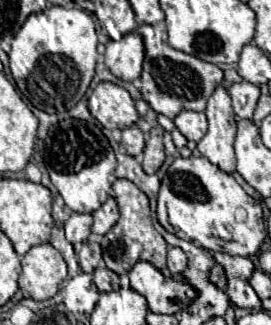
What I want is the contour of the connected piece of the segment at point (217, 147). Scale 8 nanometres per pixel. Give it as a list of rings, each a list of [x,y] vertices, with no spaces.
[[[221,84],[213,90],[211,98],[207,100],[205,114],[209,120],[209,130],[197,142],[197,148],[205,158],[209,158],[211,164],[219,166],[223,172],[233,174],[235,172],[233,140],[235,140],[237,124],[231,108],[231,98]]]

